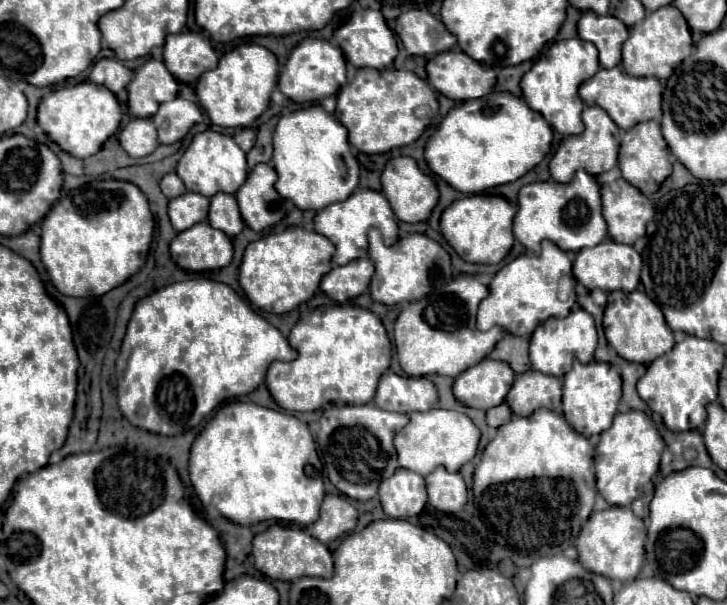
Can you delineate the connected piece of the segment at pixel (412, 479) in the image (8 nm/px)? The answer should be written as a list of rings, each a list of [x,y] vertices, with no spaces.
[[[398,469],[392,477],[382,481],[378,495],[384,513],[394,519],[418,515],[428,501],[424,477],[408,469]]]

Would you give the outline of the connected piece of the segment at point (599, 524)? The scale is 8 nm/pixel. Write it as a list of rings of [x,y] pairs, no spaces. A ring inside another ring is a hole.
[[[608,507],[604,511],[596,511],[590,515],[590,521],[582,527],[576,549],[578,561],[586,565],[592,573],[598,573],[608,579],[632,581],[638,577],[644,563],[644,543],[646,543],[646,527],[640,517],[632,513],[630,507]]]

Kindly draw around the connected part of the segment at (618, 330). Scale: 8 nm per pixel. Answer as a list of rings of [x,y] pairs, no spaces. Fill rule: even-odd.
[[[612,291],[608,295],[608,305],[604,311],[604,333],[620,357],[642,365],[650,365],[654,359],[662,357],[662,353],[670,353],[670,349],[676,345],[674,333],[666,325],[662,311],[654,301],[650,301],[650,297],[646,297],[644,291]]]

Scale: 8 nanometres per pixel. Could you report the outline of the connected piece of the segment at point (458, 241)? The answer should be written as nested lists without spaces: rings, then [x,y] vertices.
[[[470,195],[454,201],[440,219],[440,229],[448,245],[470,263],[500,263],[510,247],[514,245],[512,235],[512,219],[516,213],[516,205],[506,201],[500,195]]]

